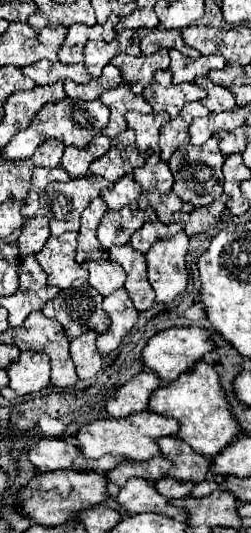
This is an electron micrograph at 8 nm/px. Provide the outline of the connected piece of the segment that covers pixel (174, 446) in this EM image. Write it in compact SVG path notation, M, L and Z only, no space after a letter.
M161 437L159 439L161 453L173 461L173 469L169 471L171 477L177 477L181 481L217 481L223 483L223 475L215 475L211 471L211 459L195 453L187 443L183 443L179 437Z

